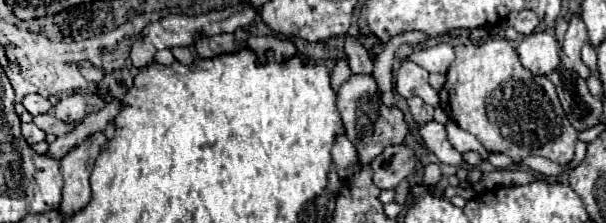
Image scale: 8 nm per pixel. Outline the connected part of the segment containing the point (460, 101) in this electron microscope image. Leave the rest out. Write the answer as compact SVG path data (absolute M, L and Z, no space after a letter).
M505 38L457 44L455 60L447 70L439 98L447 116L475 134L487 152L503 152L515 162L531 154L559 164L567 164L573 158L577 130L563 114L553 82L547 76L535 76L525 70L513 44Z

